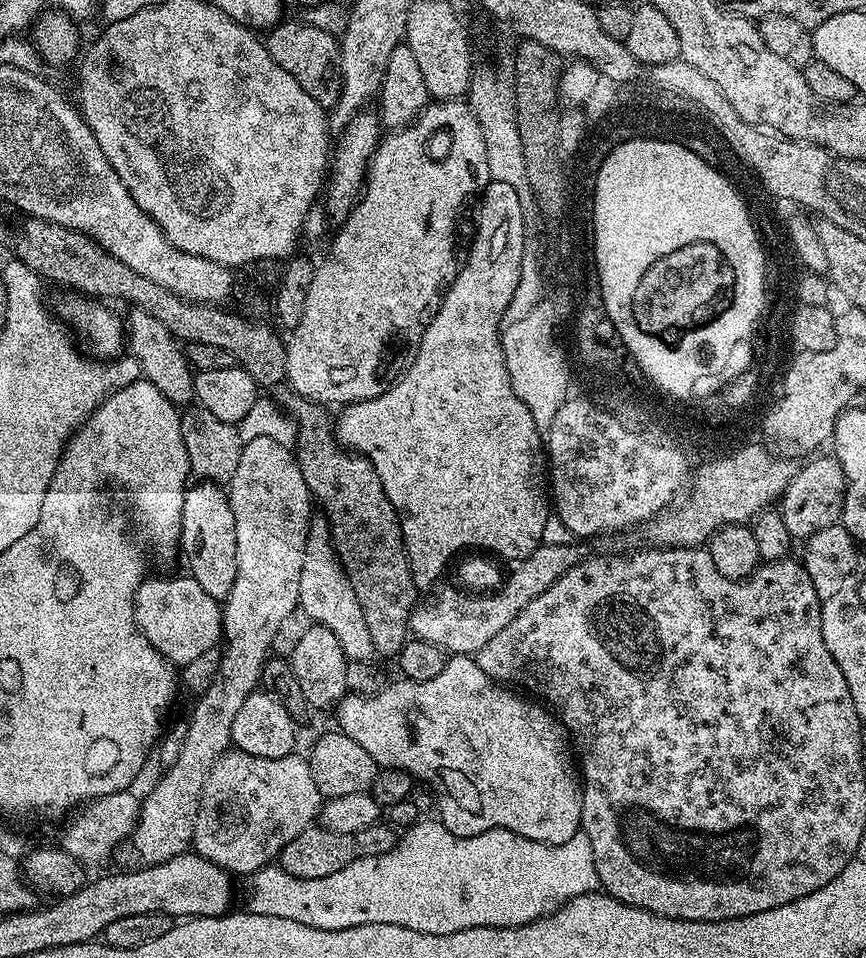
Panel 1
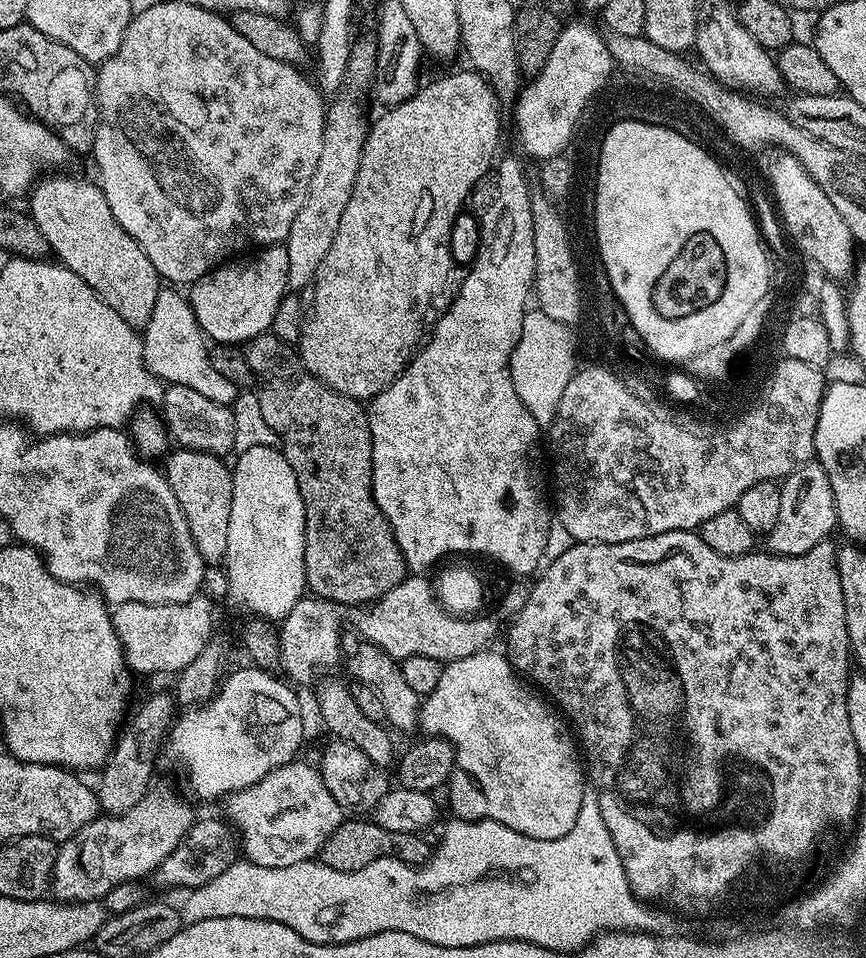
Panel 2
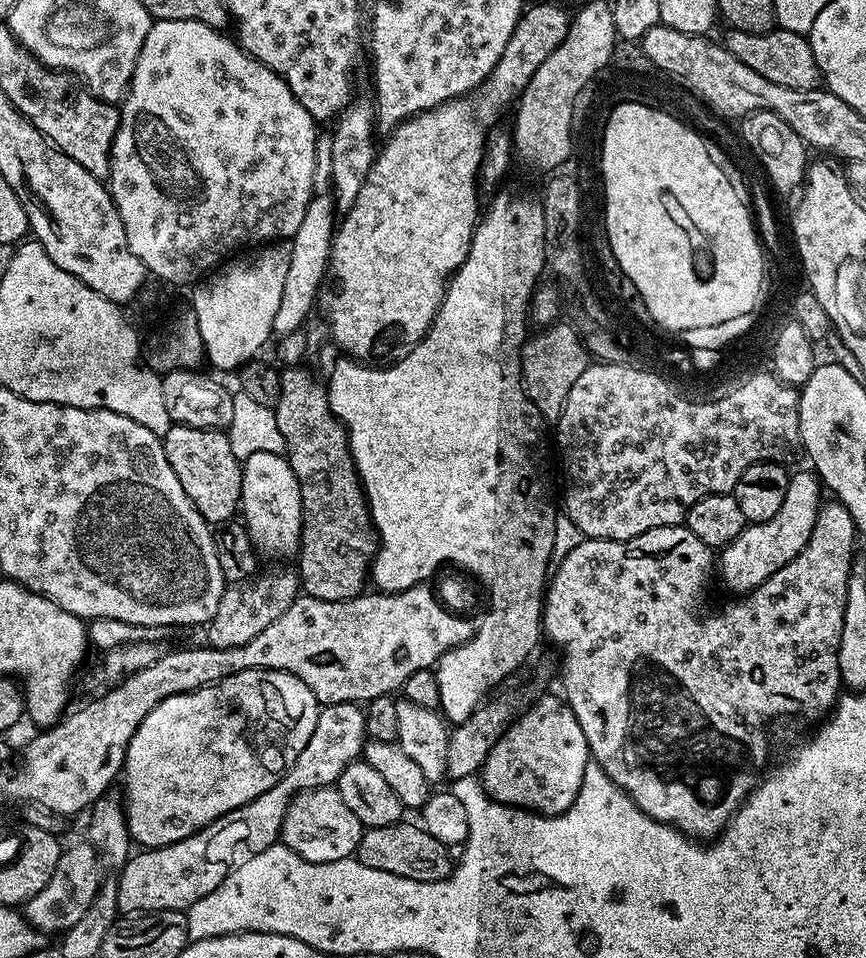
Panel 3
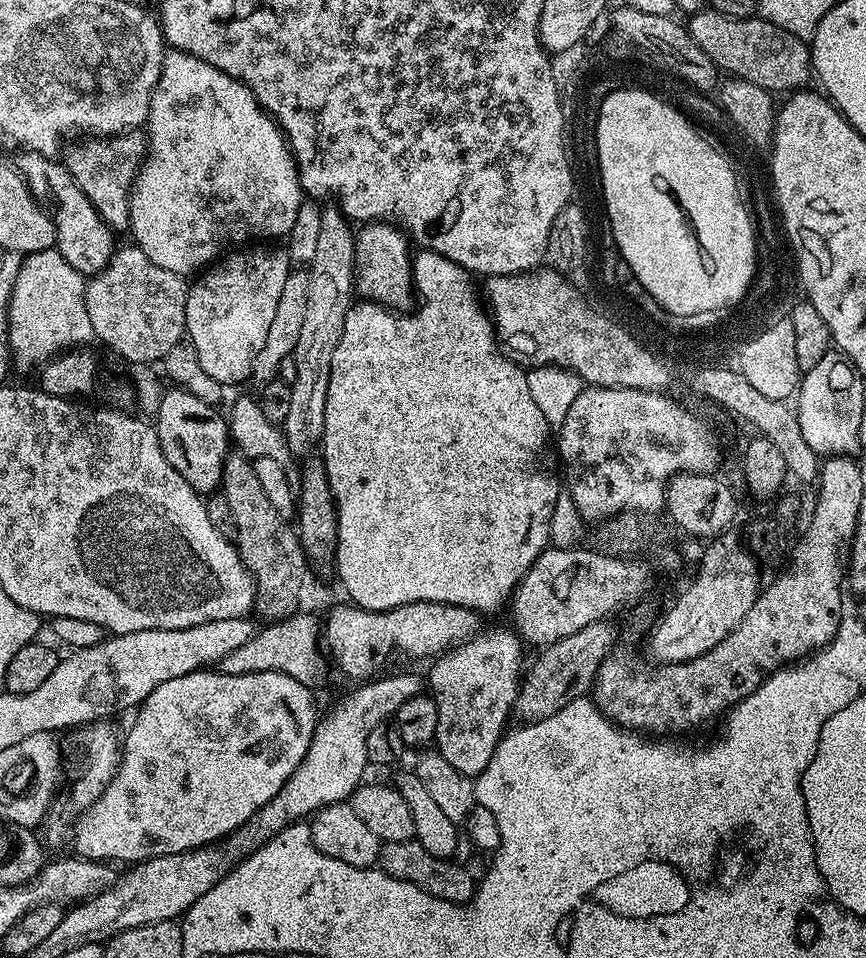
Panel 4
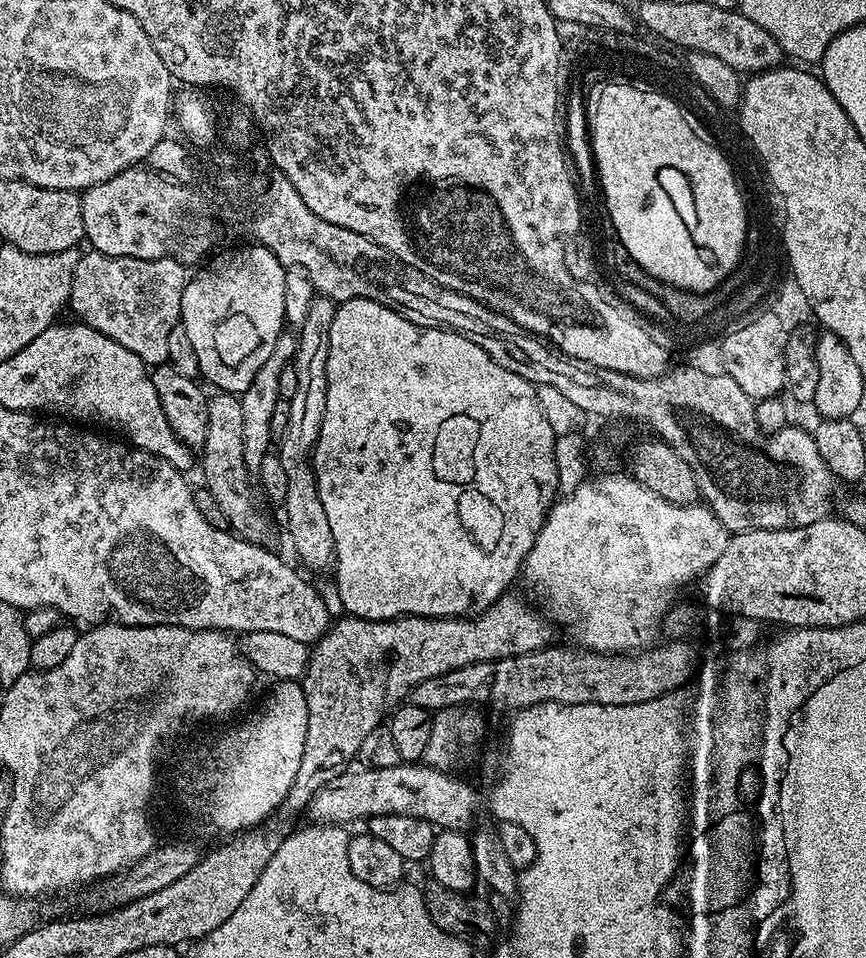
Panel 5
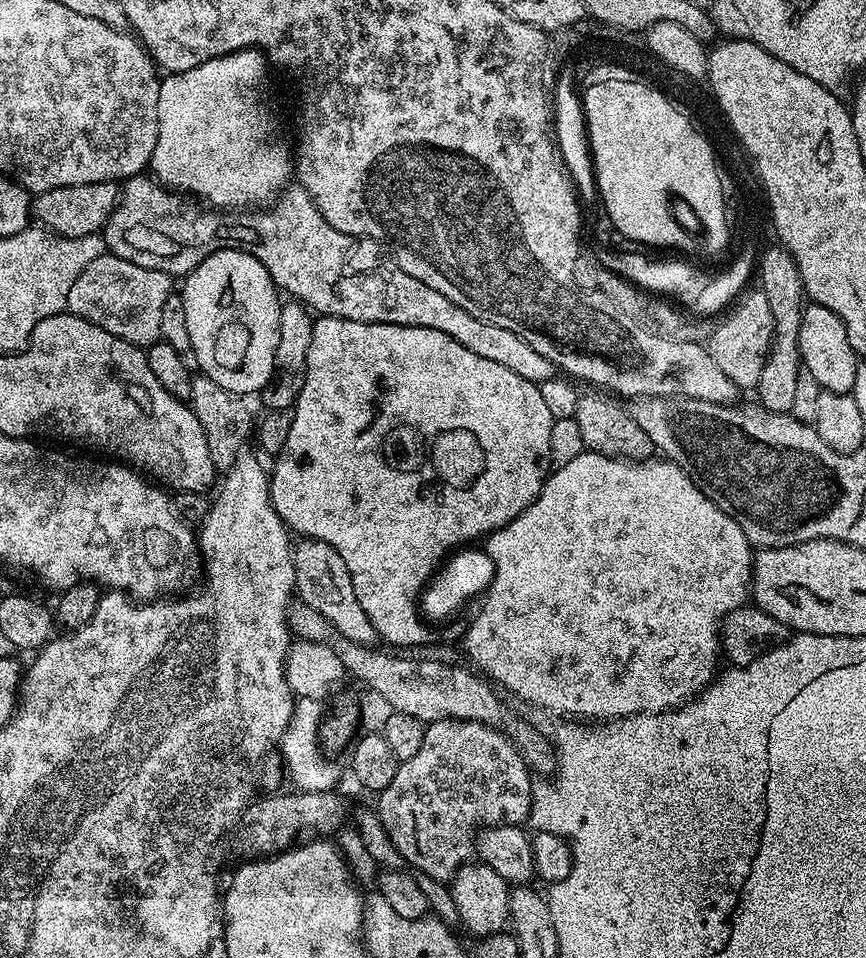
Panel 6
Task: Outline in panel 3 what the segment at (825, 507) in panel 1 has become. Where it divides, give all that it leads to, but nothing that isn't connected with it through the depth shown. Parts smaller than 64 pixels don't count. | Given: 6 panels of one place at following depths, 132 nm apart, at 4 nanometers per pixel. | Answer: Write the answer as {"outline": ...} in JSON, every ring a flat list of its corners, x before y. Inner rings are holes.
{"outline":[[793,471,789,475,786,498,774,518,761,524,748,524,742,534,734,538,732,544,719,549,718,580,721,580,732,594,752,592,759,584,766,582,770,574,786,566,786,562,798,558,798,554,802,554,802,546,810,542,810,534,814,534,822,503,822,481,815,471,807,471]]}

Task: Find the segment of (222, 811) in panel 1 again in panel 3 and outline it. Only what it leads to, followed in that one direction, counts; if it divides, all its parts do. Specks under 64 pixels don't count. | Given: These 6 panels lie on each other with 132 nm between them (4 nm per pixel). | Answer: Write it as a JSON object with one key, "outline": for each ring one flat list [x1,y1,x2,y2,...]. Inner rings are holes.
{"outline":[[335,786,298,792,288,802,288,809,280,827,280,840,294,854,306,862,338,862,355,857,356,848,364,837,364,824,342,802,342,794]]}

